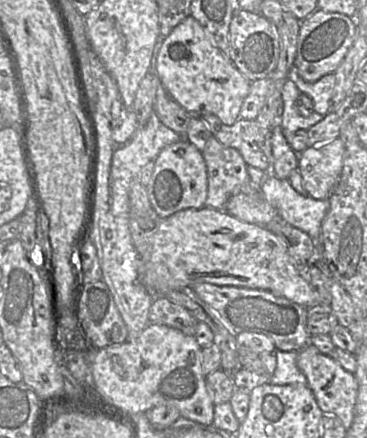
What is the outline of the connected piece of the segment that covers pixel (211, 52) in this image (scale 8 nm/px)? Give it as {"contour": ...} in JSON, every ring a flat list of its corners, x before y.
{"contour":[[190,16,164,40,157,56,156,76,169,95,188,113,195,116,211,114,228,126,240,119,242,104,251,87,251,82,212,44,203,27]]}

